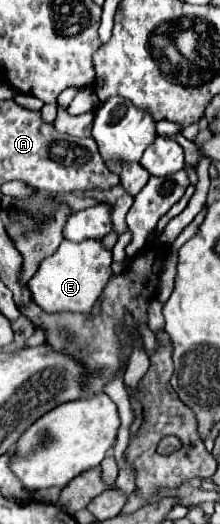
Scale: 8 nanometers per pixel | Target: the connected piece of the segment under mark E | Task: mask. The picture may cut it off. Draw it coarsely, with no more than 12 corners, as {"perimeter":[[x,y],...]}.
{"perimeter":[[64,239],[28,281],[46,313],[90,313],[112,271],[100,239]]}

